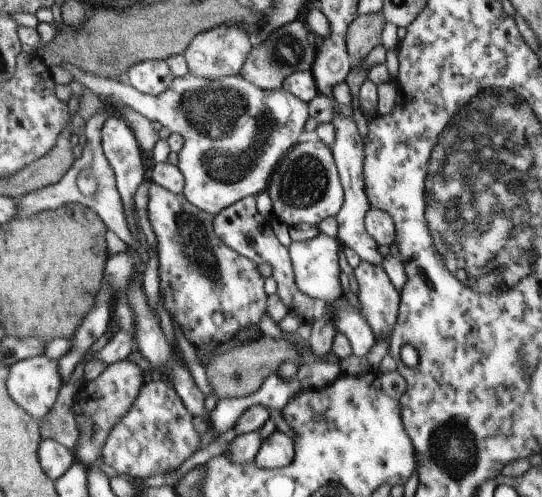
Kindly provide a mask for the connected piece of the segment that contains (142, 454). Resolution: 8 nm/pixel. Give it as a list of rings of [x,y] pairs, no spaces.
[[[161,380],[144,385],[134,406],[117,423],[104,446],[105,464],[129,478],[174,472],[202,448],[200,434],[194,428],[194,415],[176,389]]]

